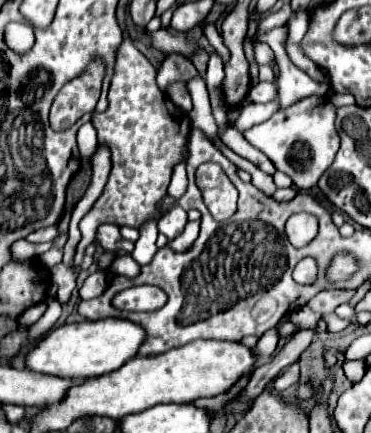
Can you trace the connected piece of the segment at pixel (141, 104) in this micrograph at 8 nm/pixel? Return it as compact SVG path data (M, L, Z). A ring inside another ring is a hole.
M125 39L117 51L117 67L109 89L109 107L103 113L95 113L91 121L97 129L97 147L111 147L113 167L109 181L101 197L79 223L83 239L77 245L75 265L69 267L59 263L50 269L51 281L57 285L57 299L61 303L65 303L75 289L75 279L83 263L85 247L95 241L97 227L103 223L115 223L139 229L141 223L155 217L157 201L167 193L173 165L183 161L187 155L185 143L191 129L189 117L179 107L175 107L173 101L157 87L155 75L155 67L135 47L133 39Z

